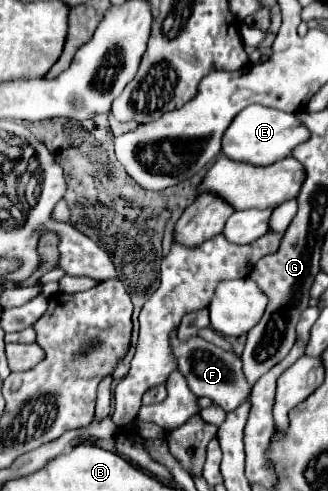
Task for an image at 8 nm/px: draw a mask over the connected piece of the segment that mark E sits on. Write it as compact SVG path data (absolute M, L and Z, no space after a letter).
M249 105L249 109L243 109L231 123L231 127L223 135L223 153L229 159L245 161L253 165L269 165L279 159L285 159L293 153L293 149L305 139L309 139L311 133L297 121L297 115L285 113L281 109L269 109L261 105Z

